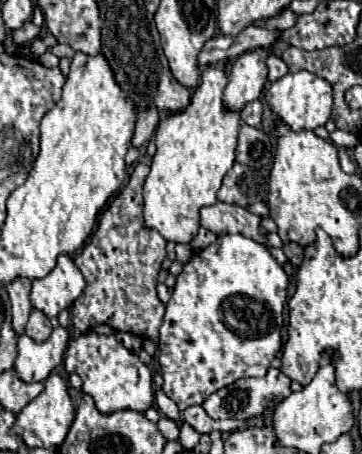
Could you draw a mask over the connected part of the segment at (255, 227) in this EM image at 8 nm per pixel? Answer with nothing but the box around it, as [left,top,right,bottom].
[200,202,268,244]

